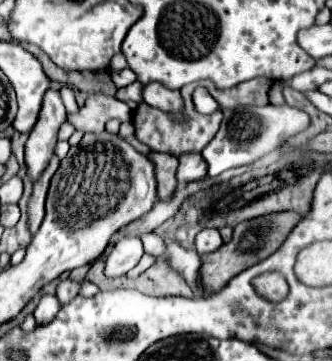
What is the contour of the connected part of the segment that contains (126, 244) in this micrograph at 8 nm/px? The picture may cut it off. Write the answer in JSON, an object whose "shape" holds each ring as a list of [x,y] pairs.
{"shape":[[[137,237],[121,239],[119,245],[113,247],[111,257],[107,259],[105,275],[107,275],[107,277],[121,277],[121,275],[127,275],[127,271],[131,271],[131,269],[139,263],[141,255],[143,255],[141,239],[137,239]]]}

